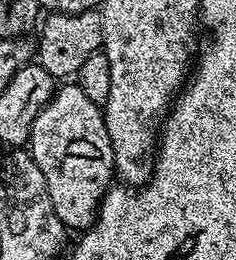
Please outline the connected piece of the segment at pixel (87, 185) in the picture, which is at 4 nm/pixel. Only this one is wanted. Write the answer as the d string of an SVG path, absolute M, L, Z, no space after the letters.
M69 85L54 90L53 99L35 117L27 147L39 169L43 169L45 188L59 221L81 233L97 220L105 192L114 182L113 146L111 137L107 137L104 110L81 87L65 86Z

